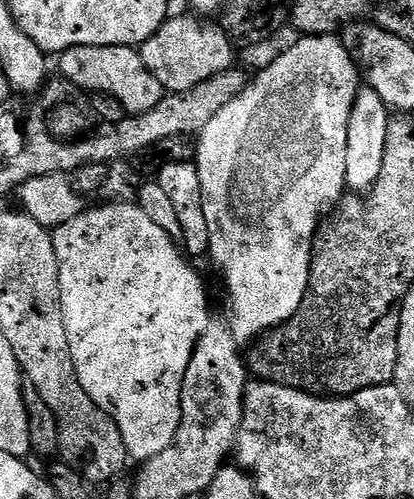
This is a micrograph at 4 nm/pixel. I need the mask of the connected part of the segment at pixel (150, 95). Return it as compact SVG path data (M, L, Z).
M75 46L73 50L65 50L63 54L59 55L58 62L60 62L59 73L67 78L73 87L84 92L112 94L118 100L122 100L125 111L129 115L153 110L166 93L160 81L146 68L139 49L131 46Z

